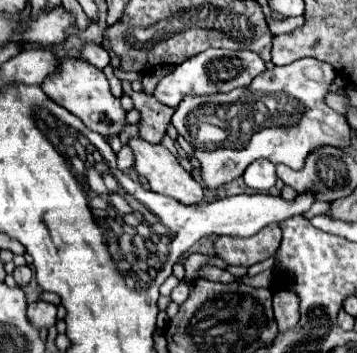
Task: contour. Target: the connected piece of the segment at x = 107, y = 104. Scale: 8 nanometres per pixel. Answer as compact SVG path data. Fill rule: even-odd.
M64 57L58 63L58 71L54 75L48 75L48 79L44 79L40 83L40 87L44 89L44 93L54 99L54 103L62 105L64 109L68 109L70 113L74 113L86 127L98 131L102 137L108 135L118 135L122 131L122 127L126 125L126 111L120 105L120 99L116 99L110 93L110 85L102 73L102 69L90 65L84 59L76 59L76 57Z

